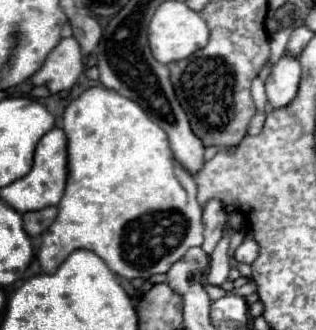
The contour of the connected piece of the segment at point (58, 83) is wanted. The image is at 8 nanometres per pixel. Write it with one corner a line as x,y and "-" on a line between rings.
63,38
47,56
41,70
31,78
35,86
47,86
51,92
69,90
81,76
81,48
77,40

